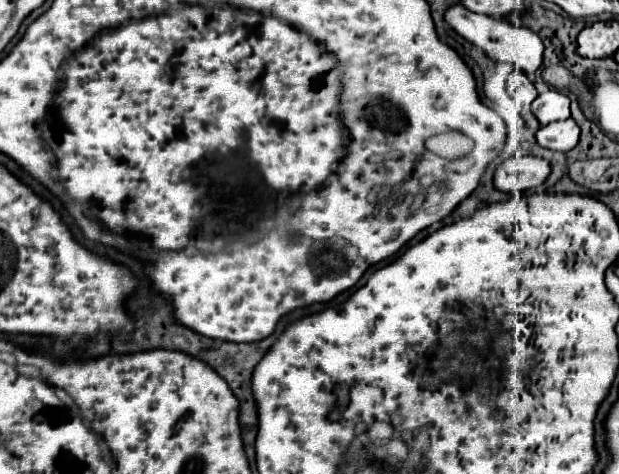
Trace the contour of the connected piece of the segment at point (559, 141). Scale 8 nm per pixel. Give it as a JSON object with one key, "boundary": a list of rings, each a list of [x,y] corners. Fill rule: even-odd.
{"boundary":[[[574,119],[550,123],[536,131],[536,143],[540,147],[546,147],[550,151],[562,151],[562,153],[576,147],[578,137],[580,137],[580,129],[574,123]]]}

